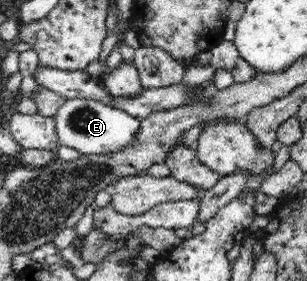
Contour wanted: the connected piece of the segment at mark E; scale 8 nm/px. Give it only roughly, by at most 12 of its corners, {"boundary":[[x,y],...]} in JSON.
{"boundary":[[84,98],[54,121],[60,146],[85,156],[122,151],[140,119]]}

